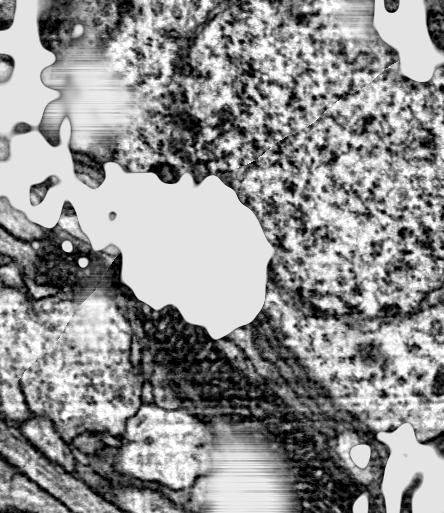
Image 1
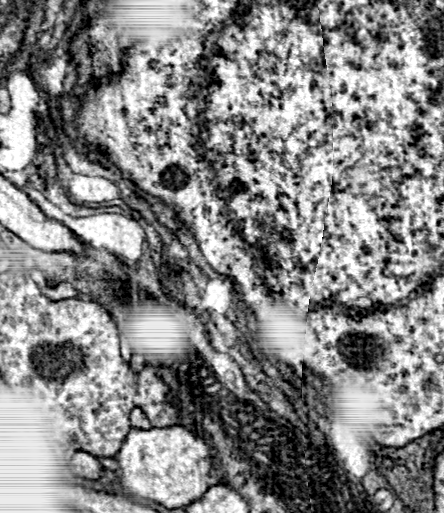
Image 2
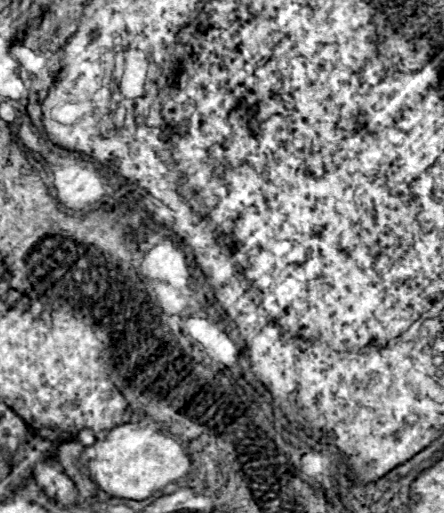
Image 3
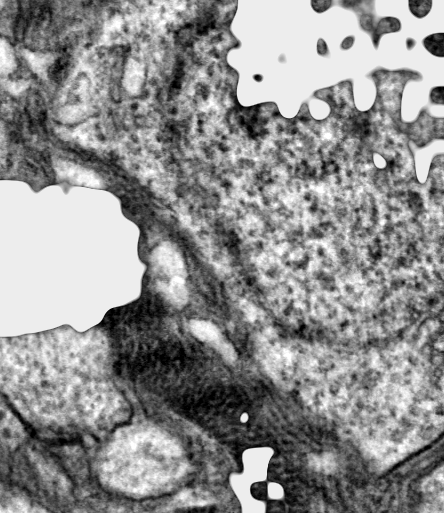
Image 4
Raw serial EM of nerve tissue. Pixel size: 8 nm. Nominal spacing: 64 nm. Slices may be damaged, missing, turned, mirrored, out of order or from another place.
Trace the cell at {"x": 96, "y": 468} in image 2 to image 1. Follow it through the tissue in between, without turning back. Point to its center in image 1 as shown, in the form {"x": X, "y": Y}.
{"x": 89, "y": 443}

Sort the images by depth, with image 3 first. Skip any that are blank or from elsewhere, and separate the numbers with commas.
3, 4, 1, 2

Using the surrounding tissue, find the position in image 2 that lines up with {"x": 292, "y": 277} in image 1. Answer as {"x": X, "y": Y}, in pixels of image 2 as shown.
{"x": 282, "y": 296}

